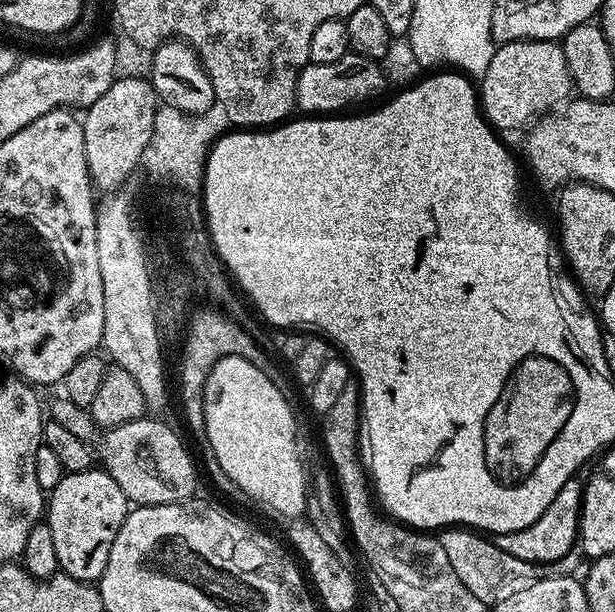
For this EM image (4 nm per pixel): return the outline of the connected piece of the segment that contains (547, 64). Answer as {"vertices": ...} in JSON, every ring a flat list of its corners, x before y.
{"vertices":[[506,42,497,45,494,56,490,60,490,68,486,68,483,78,478,82,478,101,481,111,489,123,497,131,520,130,531,127,545,114,563,107,573,97,574,87,568,61,564,55,563,45,555,42]]}

